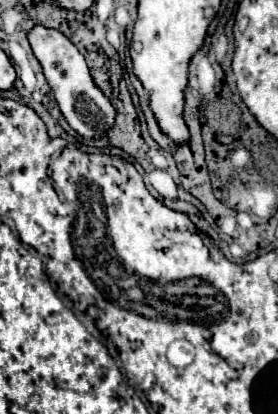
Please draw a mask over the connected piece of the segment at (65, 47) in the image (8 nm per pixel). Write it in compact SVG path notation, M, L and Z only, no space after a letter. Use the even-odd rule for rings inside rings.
M36 24L30 30L28 40L34 56L42 64L48 86L52 88L66 122L84 138L100 138L104 132L108 132L108 128L114 124L116 110L112 108L108 98L100 92L100 88L94 84L88 66L84 62L84 56L78 52L78 48L60 30L46 28L40 24Z

